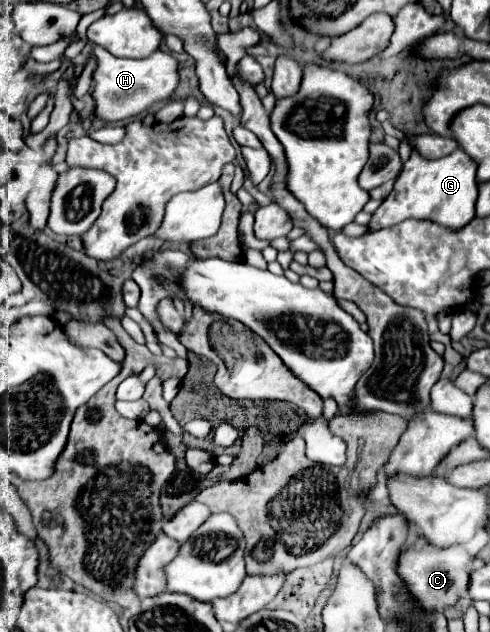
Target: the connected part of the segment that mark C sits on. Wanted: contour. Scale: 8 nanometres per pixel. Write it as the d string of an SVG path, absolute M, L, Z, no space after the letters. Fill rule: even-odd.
M412 544L406 546L404 554L400 554L398 570L402 578L408 582L408 588L418 594L420 602L424 606L432 606L436 610L442 610L446 606L454 606L458 600L458 592L468 588L468 572L466 564L470 560L470 554L462 546L452 546L448 550L434 550L434 546L424 546L416 550Z

